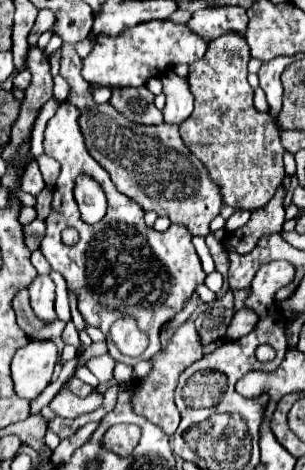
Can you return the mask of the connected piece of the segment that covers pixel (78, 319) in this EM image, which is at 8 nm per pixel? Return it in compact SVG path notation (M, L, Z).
M68 291L68 299L70 299L70 310L72 321L75 324L77 331L80 333L86 327L86 323L76 307L76 295L72 291Z

